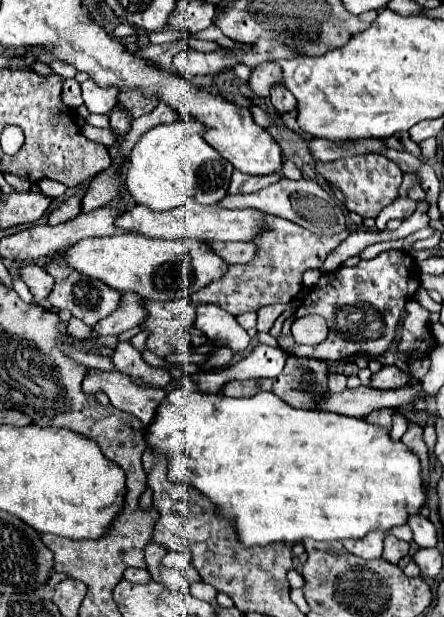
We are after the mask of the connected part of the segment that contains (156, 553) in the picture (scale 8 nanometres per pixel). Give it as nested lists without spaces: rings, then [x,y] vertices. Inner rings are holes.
[[[150,542],[146,548],[144,548],[144,554],[146,554],[146,564],[148,564],[148,570],[152,574],[152,578],[156,578],[160,582],[160,576],[158,576],[158,568],[160,568],[160,560],[164,556],[164,546],[160,546],[158,542]]]

